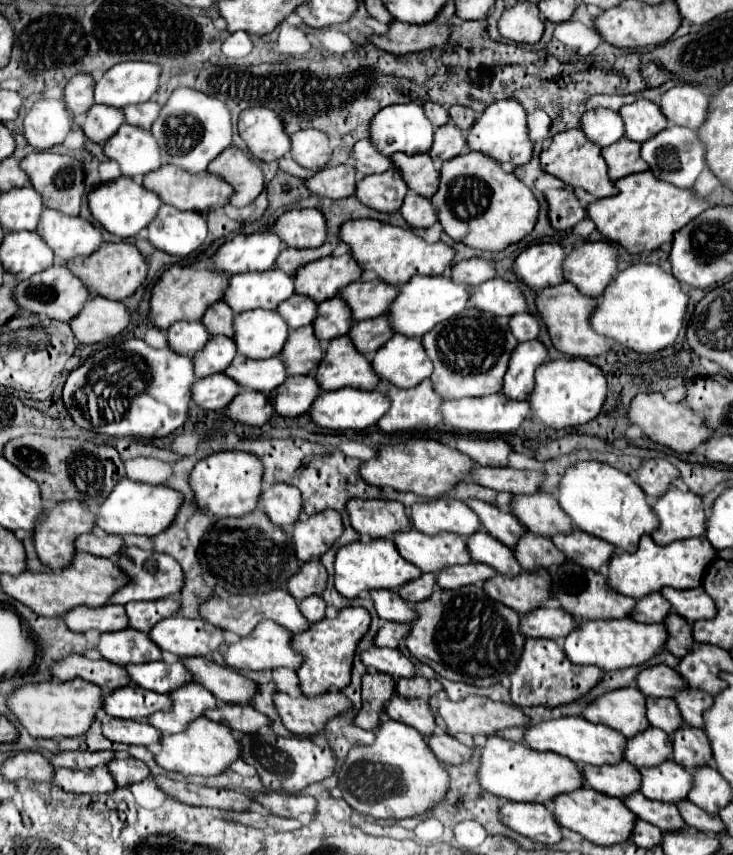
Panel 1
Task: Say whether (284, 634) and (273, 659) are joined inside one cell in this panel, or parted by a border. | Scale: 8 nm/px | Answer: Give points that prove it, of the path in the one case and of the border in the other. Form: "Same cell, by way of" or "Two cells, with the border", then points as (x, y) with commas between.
Same cell, by way of (278, 647)

